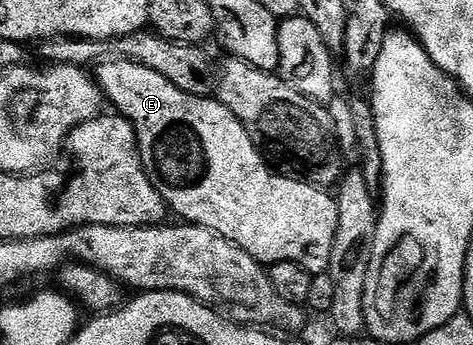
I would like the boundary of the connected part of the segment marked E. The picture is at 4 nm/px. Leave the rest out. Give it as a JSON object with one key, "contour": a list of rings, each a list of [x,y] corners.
{"contour":[[[120,56],[114,57],[114,62],[105,62],[98,68],[95,73],[95,81],[98,90],[101,91],[104,101],[114,106],[112,109],[116,111],[122,118],[126,118],[133,125],[134,132],[137,133],[137,149],[141,152],[141,163],[145,169],[145,175],[151,180],[151,184],[155,188],[155,192],[159,192],[159,196],[163,199],[166,207],[170,211],[173,210],[178,214],[178,219],[184,220],[186,223],[194,226],[202,226],[211,232],[215,232],[219,236],[223,236],[229,242],[234,242],[239,248],[243,248],[243,252],[247,252],[257,262],[262,264],[272,264],[274,262],[294,262],[299,264],[307,273],[324,274],[329,268],[329,257],[331,256],[331,248],[335,240],[335,232],[337,231],[337,200],[336,197],[329,198],[324,189],[311,185],[310,182],[302,182],[296,176],[286,176],[281,172],[274,172],[270,163],[266,161],[257,145],[251,140],[251,136],[243,128],[243,124],[226,106],[213,96],[189,95],[187,92],[181,91],[175,85],[171,84],[165,76],[161,76],[159,72],[152,71],[151,68],[144,67],[143,64],[129,62]]]}

